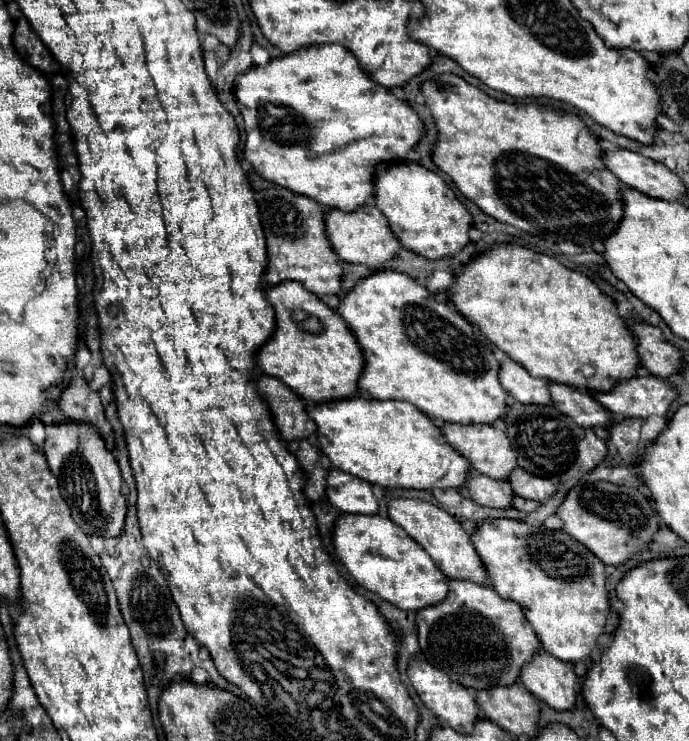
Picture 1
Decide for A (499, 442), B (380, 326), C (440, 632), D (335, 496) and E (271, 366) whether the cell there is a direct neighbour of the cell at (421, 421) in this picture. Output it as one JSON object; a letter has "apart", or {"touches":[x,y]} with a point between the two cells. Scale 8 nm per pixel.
{"A":{"touches":[455,448]},"B":{"touches":[402,400]},"C":"apart","D":{"touches":[353,475]},"E":{"touches":[334,399]}}

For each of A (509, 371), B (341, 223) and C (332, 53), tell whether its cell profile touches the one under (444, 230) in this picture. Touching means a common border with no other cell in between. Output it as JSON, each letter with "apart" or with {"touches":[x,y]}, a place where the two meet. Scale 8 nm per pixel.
{"A":"apart","B":{"touches":[388,224]},"C":{"touches":[375,172]}}

